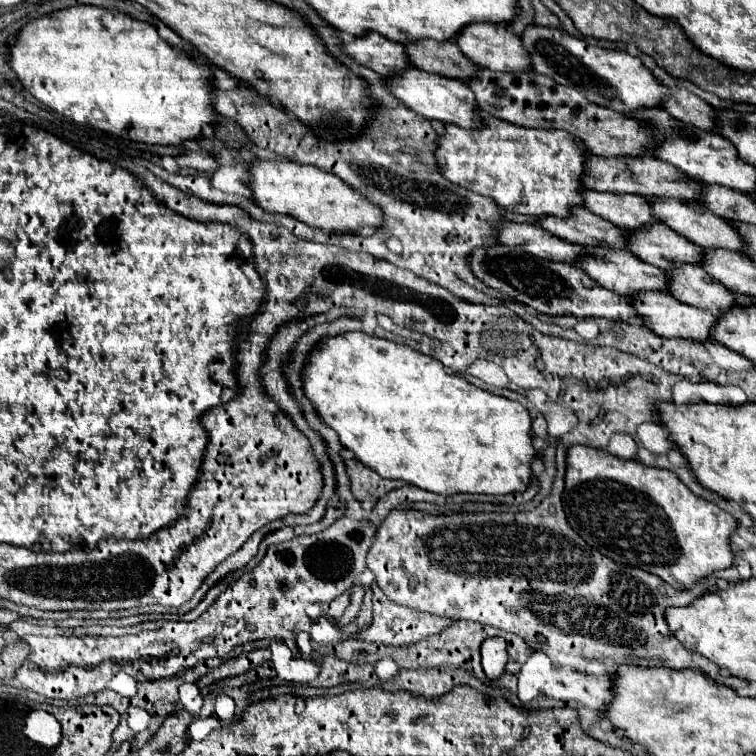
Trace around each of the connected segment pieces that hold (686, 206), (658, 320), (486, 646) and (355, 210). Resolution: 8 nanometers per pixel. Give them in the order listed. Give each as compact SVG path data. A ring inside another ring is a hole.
M670 198L668 202L652 202L652 210L660 210L660 218L664 218L664 224L672 226L672 230L688 236L688 240L696 242L706 250L710 248L724 248L724 250L736 250L736 252L744 250L744 240L738 234L736 226L726 218L706 210L700 202L676 202Z
M658 292L640 294L640 298L632 298L632 306L636 306L636 310L640 310L640 316L644 318L644 322L648 322L648 326L652 326L652 330L664 338L684 338L684 340L692 340L692 342L700 342L700 344L712 340L716 316L708 310L694 308L690 304L676 300L670 294L658 294Z
M488 638L482 642L482 666L490 680L498 678L504 672L506 662L508 662L508 654L506 654L504 638Z
M254 160L250 164L250 172L250 188L254 192L254 200L268 212L294 216L304 224L330 234L356 234L362 228L378 230L384 224L384 212L380 206L372 204L338 176L314 166L304 166L292 160Z

